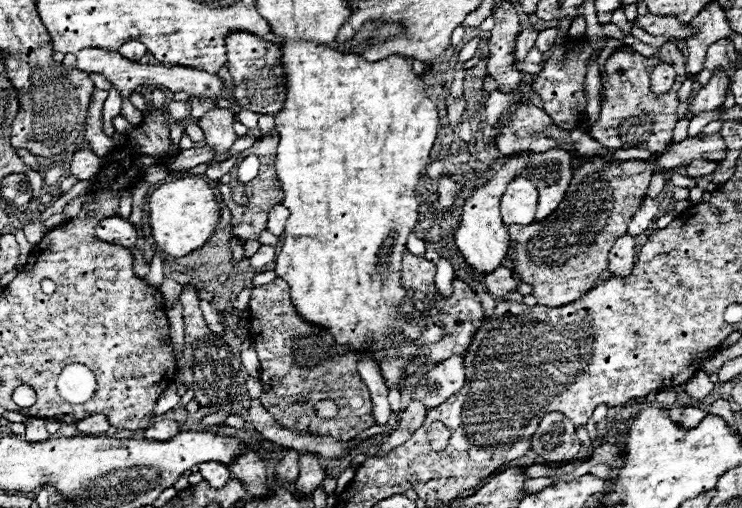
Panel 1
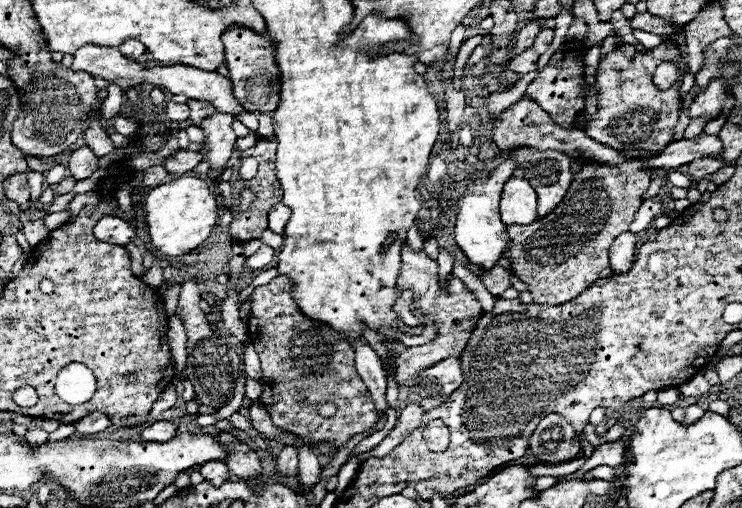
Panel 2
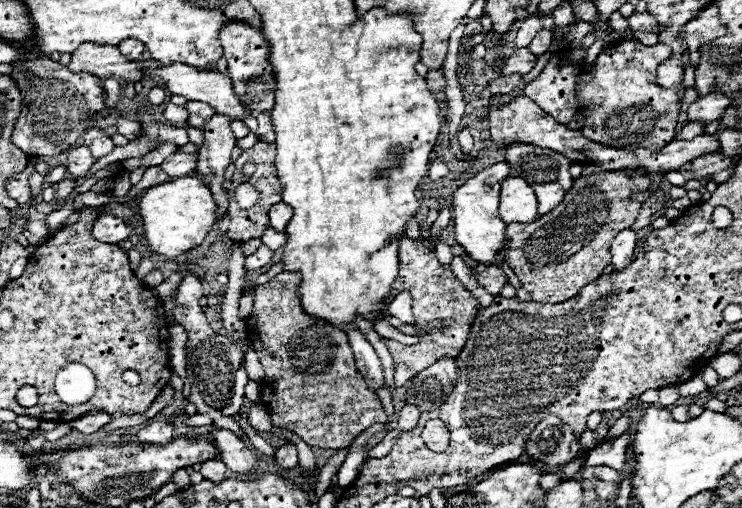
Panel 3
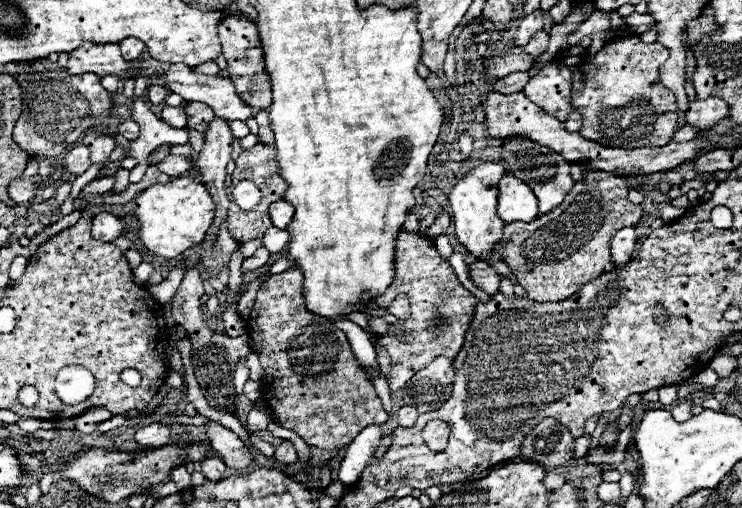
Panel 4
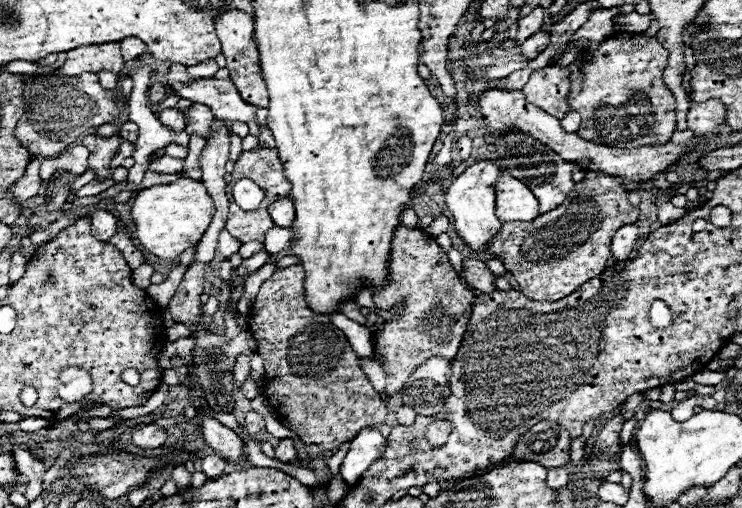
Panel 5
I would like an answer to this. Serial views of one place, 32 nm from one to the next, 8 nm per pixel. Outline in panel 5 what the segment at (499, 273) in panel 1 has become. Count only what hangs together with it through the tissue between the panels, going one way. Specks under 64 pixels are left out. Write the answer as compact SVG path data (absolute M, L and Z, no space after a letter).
M464 260L464 276L480 292L490 294L496 290L496 276L482 260Z

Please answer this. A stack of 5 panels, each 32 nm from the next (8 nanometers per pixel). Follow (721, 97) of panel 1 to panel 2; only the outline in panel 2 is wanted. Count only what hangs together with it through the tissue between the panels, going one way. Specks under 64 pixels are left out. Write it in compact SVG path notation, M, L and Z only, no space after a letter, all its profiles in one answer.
M714 78L708 88L704 88L702 92L698 92L698 96L694 98L694 102L688 108L690 118L698 118L704 114L710 116L720 116L722 114L722 106L726 104L726 92L724 92L724 80L722 78Z

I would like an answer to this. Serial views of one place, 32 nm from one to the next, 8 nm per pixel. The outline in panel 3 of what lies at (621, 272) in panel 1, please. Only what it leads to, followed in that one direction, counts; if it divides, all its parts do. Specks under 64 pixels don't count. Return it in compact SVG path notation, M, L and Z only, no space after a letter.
M624 230L620 232L612 246L610 246L610 254L612 254L612 266L614 270L624 270L632 264L632 256L636 250L636 232L632 230Z

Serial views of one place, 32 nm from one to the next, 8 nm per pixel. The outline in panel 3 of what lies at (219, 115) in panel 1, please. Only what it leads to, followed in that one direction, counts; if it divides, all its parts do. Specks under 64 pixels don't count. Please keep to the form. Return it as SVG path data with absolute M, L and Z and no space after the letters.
M214 114L204 122L204 144L200 148L200 160L196 164L198 176L208 182L214 200L218 204L218 216L224 216L228 210L228 196L222 190L224 170L230 164L230 154L236 144L236 136L230 130L230 118Z

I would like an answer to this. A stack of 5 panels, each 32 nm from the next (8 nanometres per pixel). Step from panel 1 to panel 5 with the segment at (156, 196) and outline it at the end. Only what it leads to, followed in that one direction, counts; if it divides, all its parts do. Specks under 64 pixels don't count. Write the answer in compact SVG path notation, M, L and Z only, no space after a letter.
M182 176L176 182L156 184L140 190L134 198L130 216L136 222L136 238L146 250L162 260L174 260L186 248L192 248L200 242L214 216L214 202L202 182Z

